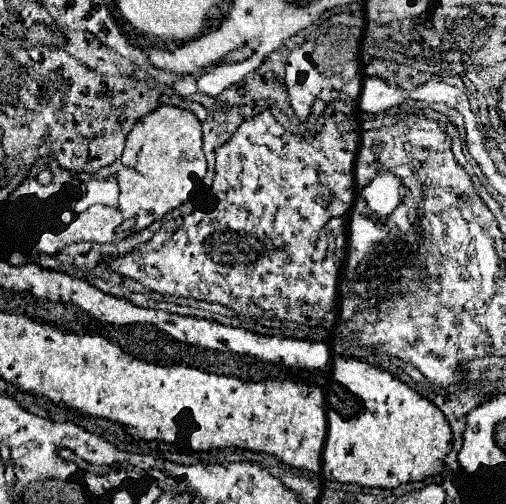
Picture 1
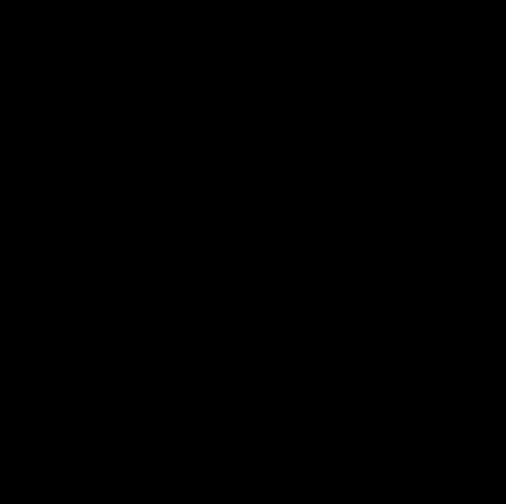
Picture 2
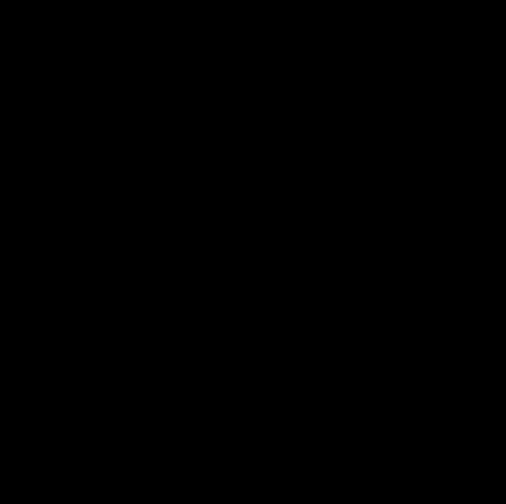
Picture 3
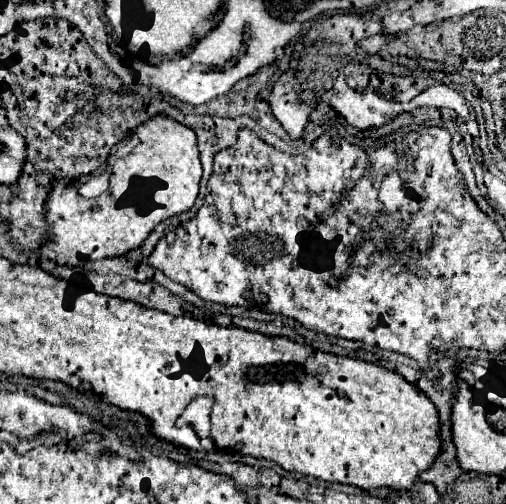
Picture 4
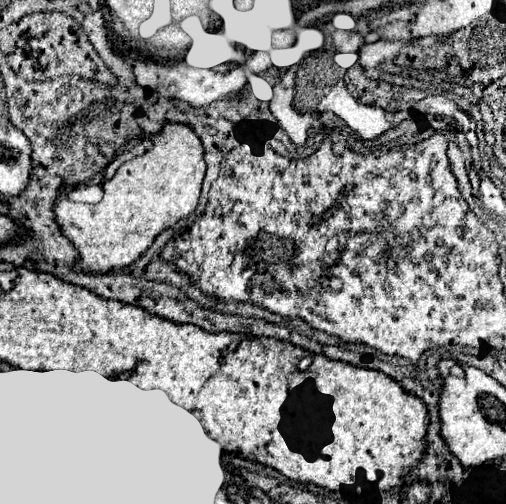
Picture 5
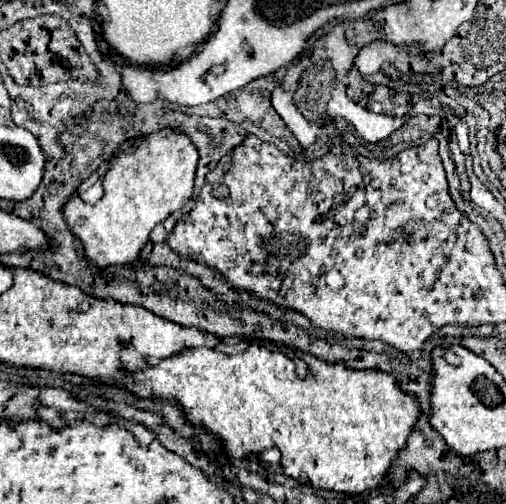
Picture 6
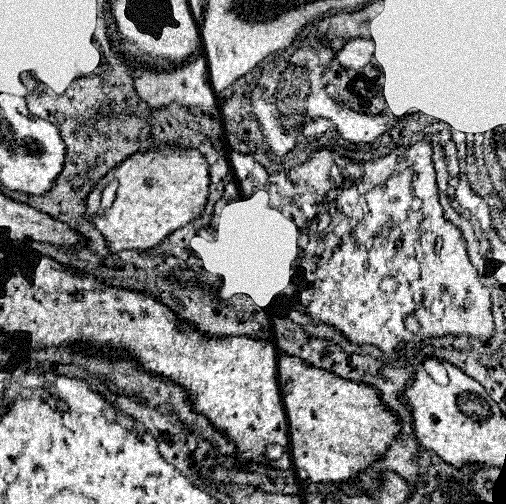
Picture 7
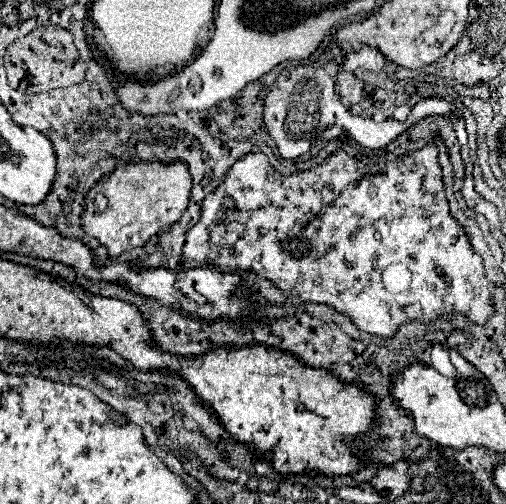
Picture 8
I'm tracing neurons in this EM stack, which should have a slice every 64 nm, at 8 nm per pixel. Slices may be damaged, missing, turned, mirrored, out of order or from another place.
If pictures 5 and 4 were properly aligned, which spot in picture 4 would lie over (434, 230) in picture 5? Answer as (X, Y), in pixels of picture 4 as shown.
(437, 227)

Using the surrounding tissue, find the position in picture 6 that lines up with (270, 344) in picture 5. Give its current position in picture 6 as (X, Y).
(275, 346)

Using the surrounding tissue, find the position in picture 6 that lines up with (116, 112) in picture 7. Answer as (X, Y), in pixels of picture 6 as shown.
(101, 115)

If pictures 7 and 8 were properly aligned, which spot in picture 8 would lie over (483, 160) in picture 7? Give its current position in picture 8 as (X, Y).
(493, 159)

